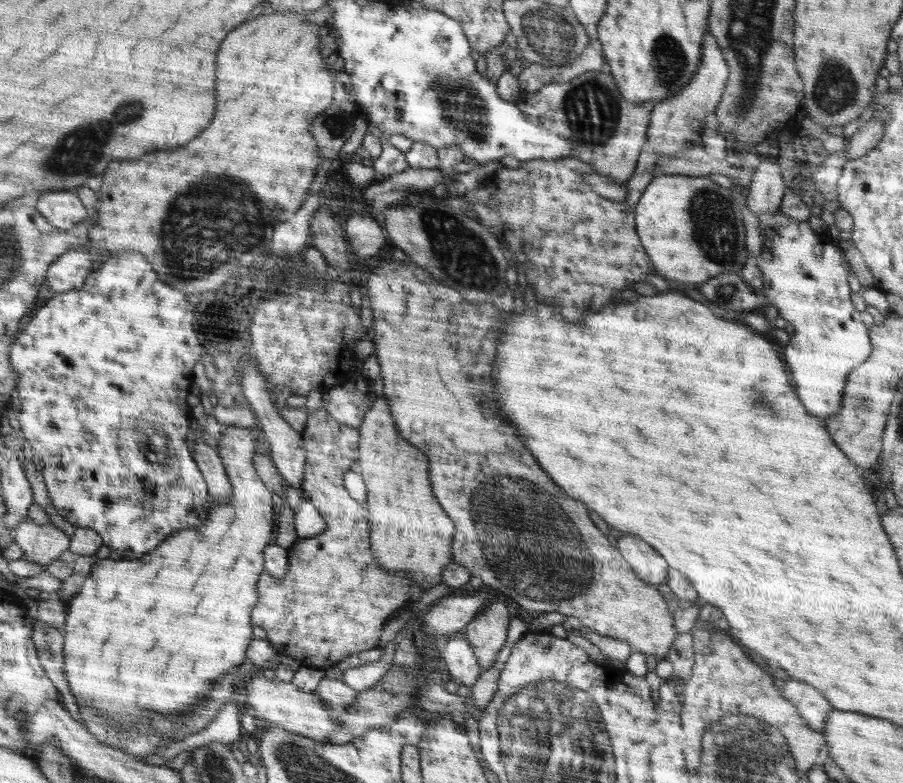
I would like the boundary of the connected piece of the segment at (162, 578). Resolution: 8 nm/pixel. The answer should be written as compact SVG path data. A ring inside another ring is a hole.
M237 425L225 426L224 431L217 439L217 454L221 458L230 485L232 485L232 495L225 503L216 503L211 505L210 514L206 521L199 526L198 529L184 529L170 536L158 548L148 554L137 559L124 559L118 556L113 556L99 562L95 562L92 567L92 572L84 578L82 585L79 587L79 592L73 595L70 602L70 610L67 613L65 626L61 629L64 633L64 674L68 682L72 695L76 696L79 712L86 727L92 735L95 736L101 743L111 746L116 750L120 750L127 755L133 756L138 760L143 760L147 756L158 754L160 748L170 745L171 742L178 741L172 737L166 737L162 733L156 733L150 728L150 718L146 716L146 712L158 712L158 714L188 714L190 710L194 710L196 706L200 706L200 702L204 702L208 698L208 694L215 689L219 678L226 676L235 666L240 666L243 660L246 659L248 645L254 640L254 623L251 621L251 610L258 604L258 582L262 576L262 552L270 544L270 536L274 530L272 524L272 494L268 492L266 484L262 484L263 479L258 476L258 471L255 469L256 455L256 440L250 434L250 428L238 427ZM112 720L116 724L120 724L120 734L116 732L116 728L106 728L104 724Z

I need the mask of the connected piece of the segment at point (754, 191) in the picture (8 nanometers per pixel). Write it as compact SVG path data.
M765 156L755 168L751 184L748 185L746 207L760 218L762 214L778 211L787 187L777 157Z

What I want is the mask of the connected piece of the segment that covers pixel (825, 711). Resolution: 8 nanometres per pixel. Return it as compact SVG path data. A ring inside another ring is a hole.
M786 680L786 684L779 686L783 698L792 702L806 726L820 732L826 728L828 714L832 714L834 707L816 688L800 680Z

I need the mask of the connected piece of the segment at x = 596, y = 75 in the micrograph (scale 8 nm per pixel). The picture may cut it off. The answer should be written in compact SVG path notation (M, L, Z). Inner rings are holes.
M606 69L579 74L568 82L553 82L531 95L521 94L520 112L548 132L562 135L572 144L573 156L590 163L599 175L626 184L633 175L647 142L651 110L655 102L632 106L621 96L614 77Z

